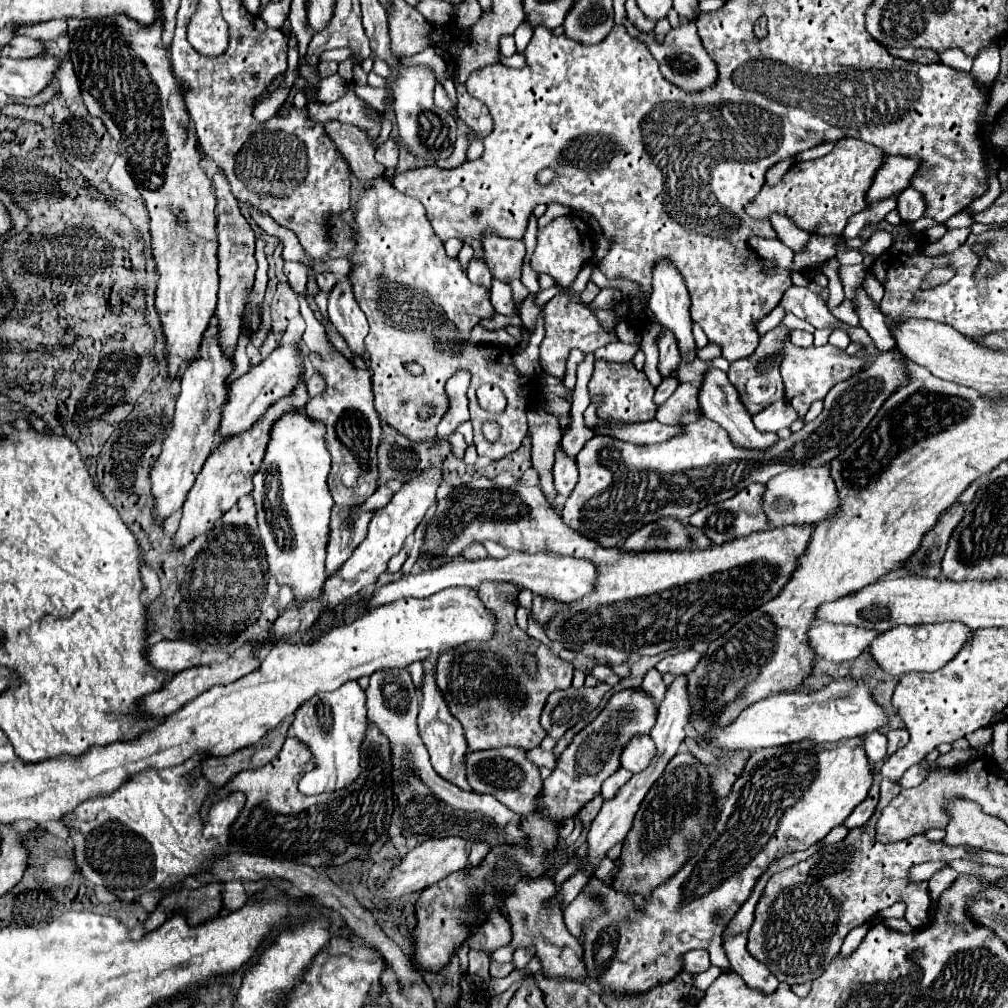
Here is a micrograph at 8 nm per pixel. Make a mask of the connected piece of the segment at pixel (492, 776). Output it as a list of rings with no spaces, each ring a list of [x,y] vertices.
[[[496,748],[496,750],[470,750],[464,758],[464,770],[466,778],[470,782],[472,790],[492,794],[498,798],[506,808],[518,812],[518,814],[528,814],[536,810],[536,796],[542,790],[542,778],[538,772],[538,766],[528,762],[524,758],[522,748]]]

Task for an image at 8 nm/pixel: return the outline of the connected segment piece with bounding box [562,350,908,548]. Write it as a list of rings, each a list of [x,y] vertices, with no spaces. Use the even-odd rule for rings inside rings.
[[[900,352],[882,354],[868,368],[854,374],[854,378],[834,386],[824,398],[822,414],[804,424],[804,428],[794,432],[788,440],[778,440],[768,454],[734,448],[726,430],[708,418],[684,426],[680,434],[662,444],[644,446],[612,436],[594,436],[576,456],[580,480],[564,504],[562,520],[572,530],[578,530],[578,534],[596,538],[600,546],[614,548],[646,522],[666,516],[686,520],[708,504],[736,496],[750,482],[766,484],[772,476],[790,468],[828,464],[864,432],[882,402],[902,386],[906,378],[908,370],[900,362]]]

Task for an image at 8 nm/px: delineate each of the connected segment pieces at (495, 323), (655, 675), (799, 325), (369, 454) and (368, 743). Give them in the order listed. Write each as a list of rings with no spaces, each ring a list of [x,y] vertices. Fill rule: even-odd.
[[[494,314],[494,316],[490,316],[490,318],[484,318],[482,322],[480,322],[480,326],[484,326],[486,330],[500,330],[500,328],[504,328],[506,324],[514,324],[516,327],[524,327],[522,320],[520,320],[520,316],[516,314],[516,316],[504,316],[502,314]]]
[[[652,668],[652,670],[646,672],[644,682],[642,682],[642,690],[646,690],[646,692],[654,698],[656,706],[660,706],[660,702],[662,702],[662,698],[664,698],[664,694],[660,694],[660,692],[664,690],[664,686],[666,686],[666,684],[662,682],[662,676],[660,676],[660,672],[658,672],[656,668]]]
[[[786,314],[786,318],[782,320],[782,324],[789,329],[802,329],[806,330],[806,332],[814,332],[814,326],[812,324],[808,324],[806,320],[796,318],[794,314]]]
[[[296,292],[300,302],[300,314],[306,320],[306,332],[302,336],[302,346],[308,350],[312,366],[322,370],[326,380],[326,392],[322,396],[312,398],[306,404],[306,414],[314,420],[326,424],[326,442],[332,454],[332,470],[328,474],[330,494],[334,498],[332,516],[330,516],[330,542],[328,542],[328,556],[326,556],[326,574],[336,574],[342,568],[342,562],[354,554],[354,546],[358,546],[366,538],[368,522],[372,512],[352,512],[352,506],[364,502],[372,496],[378,488],[378,446],[380,446],[380,418],[374,410],[374,392],[372,392],[372,378],[368,370],[352,366],[340,352],[336,352],[328,338],[326,330],[316,318],[314,310],[310,308],[308,296]]]
[[[370,722],[366,738],[362,740],[362,774],[338,792],[304,796],[298,792],[298,782],[302,774],[314,770],[314,758],[310,758],[310,752],[302,746],[302,742],[288,736],[274,760],[256,770],[236,774],[226,786],[216,790],[200,808],[200,818],[208,818],[208,810],[214,802],[234,792],[242,792],[246,796],[246,804],[230,826],[232,850],[258,856],[264,854],[278,860],[298,860],[314,868],[324,864],[338,866],[350,860],[366,858],[372,850],[378,852],[388,842],[388,828],[395,804],[390,758],[390,740]]]

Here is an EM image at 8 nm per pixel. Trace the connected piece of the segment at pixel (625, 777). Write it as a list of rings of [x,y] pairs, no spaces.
[[[620,768],[618,774],[612,774],[610,778],[606,778],[606,782],[602,786],[602,798],[604,798],[604,802],[606,802],[606,798],[612,798],[612,794],[616,794],[630,778],[632,778],[632,774],[626,768]]]

